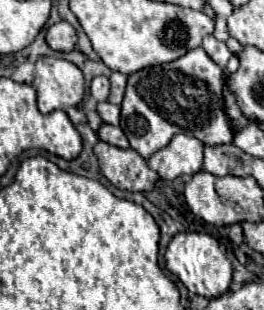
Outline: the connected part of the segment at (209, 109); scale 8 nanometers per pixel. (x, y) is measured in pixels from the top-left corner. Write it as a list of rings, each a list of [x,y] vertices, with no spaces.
[[[202,47],[188,51],[180,59],[154,65],[128,75],[124,99],[120,103],[120,127],[130,147],[144,159],[160,151],[178,133],[198,137],[202,143],[232,143],[232,121],[226,115],[222,69]]]

